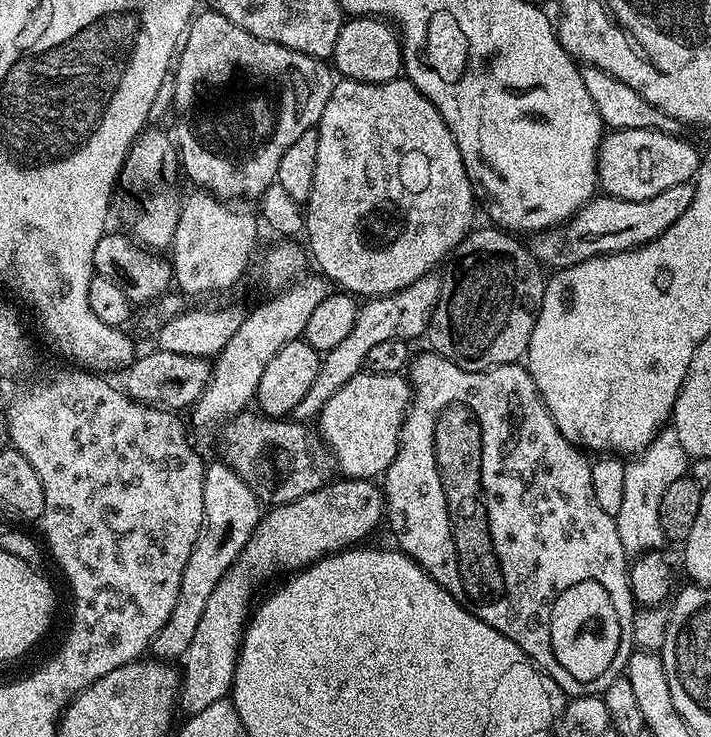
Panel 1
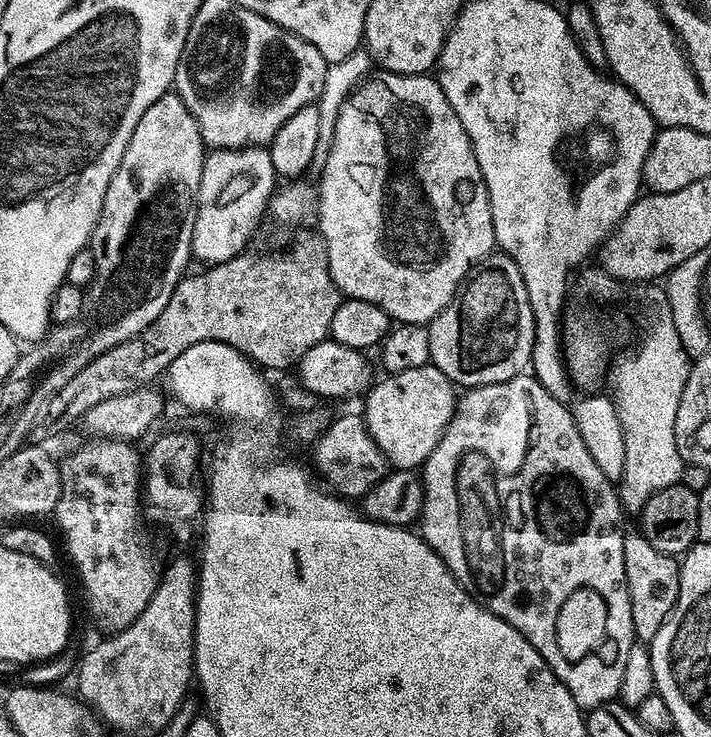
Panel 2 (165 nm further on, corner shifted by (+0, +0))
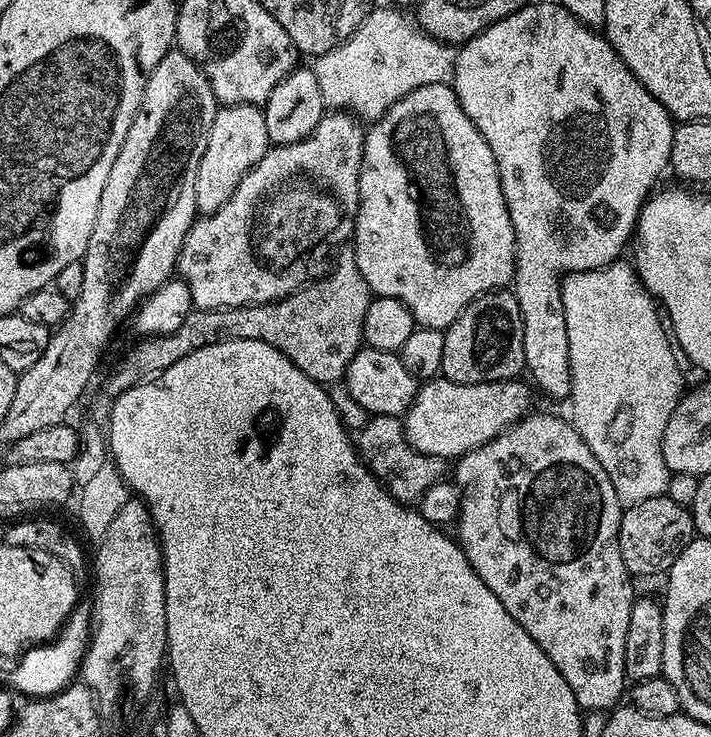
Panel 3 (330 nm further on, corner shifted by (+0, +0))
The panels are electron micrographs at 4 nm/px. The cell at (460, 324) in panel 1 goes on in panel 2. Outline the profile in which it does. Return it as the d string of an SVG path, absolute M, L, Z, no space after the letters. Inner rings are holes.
M499 250L484 257L464 277L456 297L440 311L439 316L433 318L427 329L430 334L430 363L461 389L501 384L521 375L532 362L534 310L530 310L530 294L526 294L526 282L522 282L518 266Z

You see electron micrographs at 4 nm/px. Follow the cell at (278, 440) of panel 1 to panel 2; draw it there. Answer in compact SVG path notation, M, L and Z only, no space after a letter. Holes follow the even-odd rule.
M360 414L337 415L316 441L314 451L316 451L315 475L337 496L352 502L359 501L370 490L374 490L374 486L378 486L378 482L382 482L382 478L390 471L388 459L382 454L382 450L378 450L374 438L370 438L370 430L364 424L363 415Z

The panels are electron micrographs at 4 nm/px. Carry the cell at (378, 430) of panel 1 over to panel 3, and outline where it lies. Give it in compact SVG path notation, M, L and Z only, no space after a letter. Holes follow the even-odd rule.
M443 378L423 381L416 389L415 402L402 417L410 446L422 454L439 456L448 462L501 436L507 428L533 411L533 389L522 381L520 378L489 384L459 384Z

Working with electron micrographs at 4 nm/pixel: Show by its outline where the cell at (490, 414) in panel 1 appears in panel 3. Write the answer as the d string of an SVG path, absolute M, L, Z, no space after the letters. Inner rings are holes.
M533 411L522 420L516 421L512 427L507 428L501 436L494 437L490 442L470 450L467 454L455 461L456 476L454 482L460 488L460 519L458 529L458 543L460 549L466 554L470 566L494 590L494 598L506 606L506 614L542 646L546 658L558 666L562 678L566 678L566 686L574 690L574 698L581 710L588 712L604 712L617 707L619 696L626 692L626 677L624 674L624 659L626 658L626 630L630 627L630 610L634 599L632 592L633 577L626 570L622 562L622 554L618 550L618 530L620 529L620 513L622 505L618 494L614 490L614 482L602 470L602 462L594 458L590 446L581 438L579 430L567 419L560 416L551 416L548 412Z

